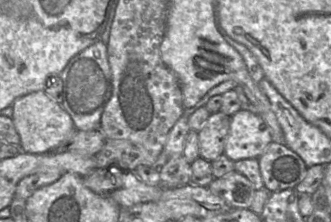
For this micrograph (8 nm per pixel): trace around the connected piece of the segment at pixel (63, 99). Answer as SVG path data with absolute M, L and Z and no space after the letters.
M98 41L74 56L57 75L62 79L63 91L58 104L70 115L77 130L98 130L104 107L113 93L112 74L108 62L107 45Z

